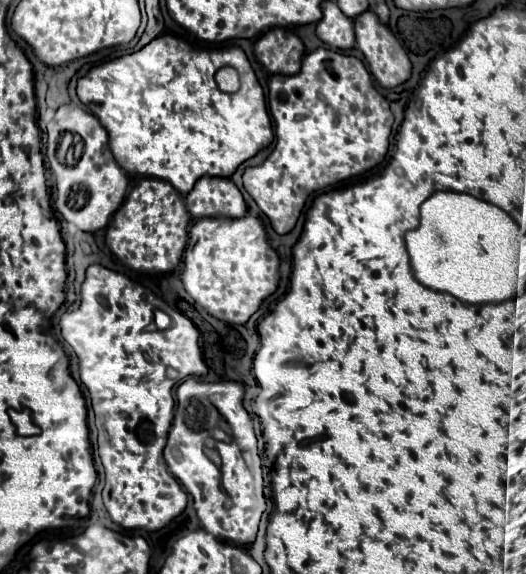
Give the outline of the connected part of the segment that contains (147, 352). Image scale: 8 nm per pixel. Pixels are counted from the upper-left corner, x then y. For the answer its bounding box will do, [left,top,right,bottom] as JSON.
[59,264,207,532]

